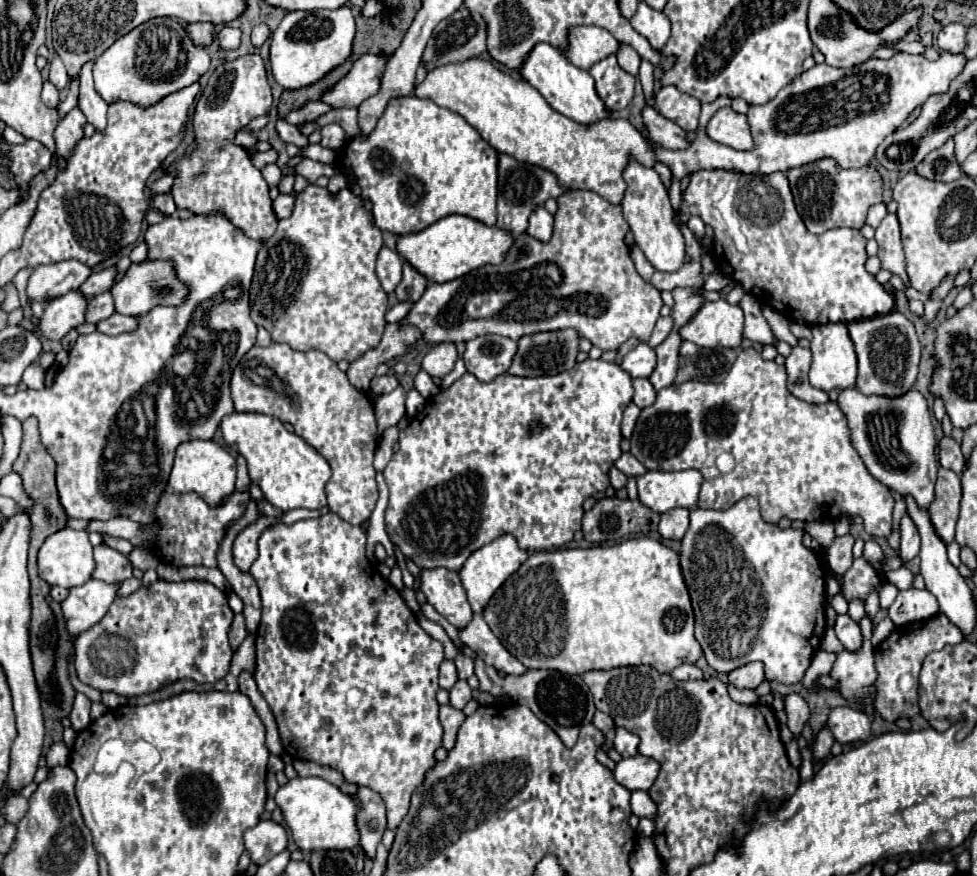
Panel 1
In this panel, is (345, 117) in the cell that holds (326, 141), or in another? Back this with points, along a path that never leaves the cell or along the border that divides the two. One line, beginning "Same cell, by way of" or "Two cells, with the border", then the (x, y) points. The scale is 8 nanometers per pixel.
Two cells, with the border (320, 127), (332, 123), (339, 124), (339, 126), (341, 126), (341, 128), (343, 128), (343, 130), (345, 131), (346, 141)

